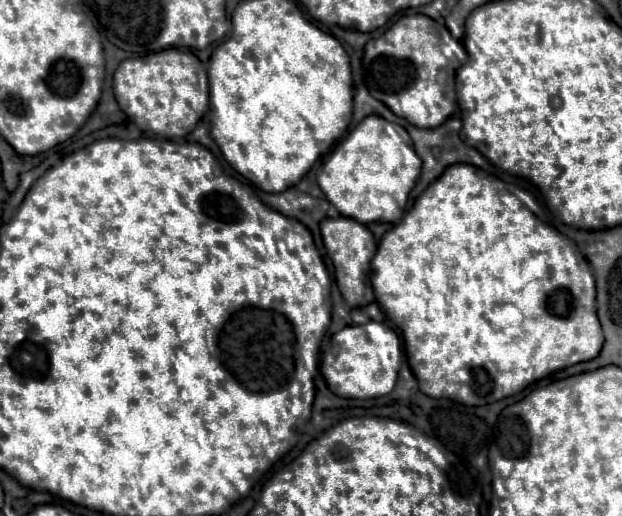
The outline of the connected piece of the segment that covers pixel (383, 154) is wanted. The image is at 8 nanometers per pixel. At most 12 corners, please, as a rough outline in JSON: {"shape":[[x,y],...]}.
{"shape":[[370,115],[322,163],[340,215],[400,221],[422,161]]}

